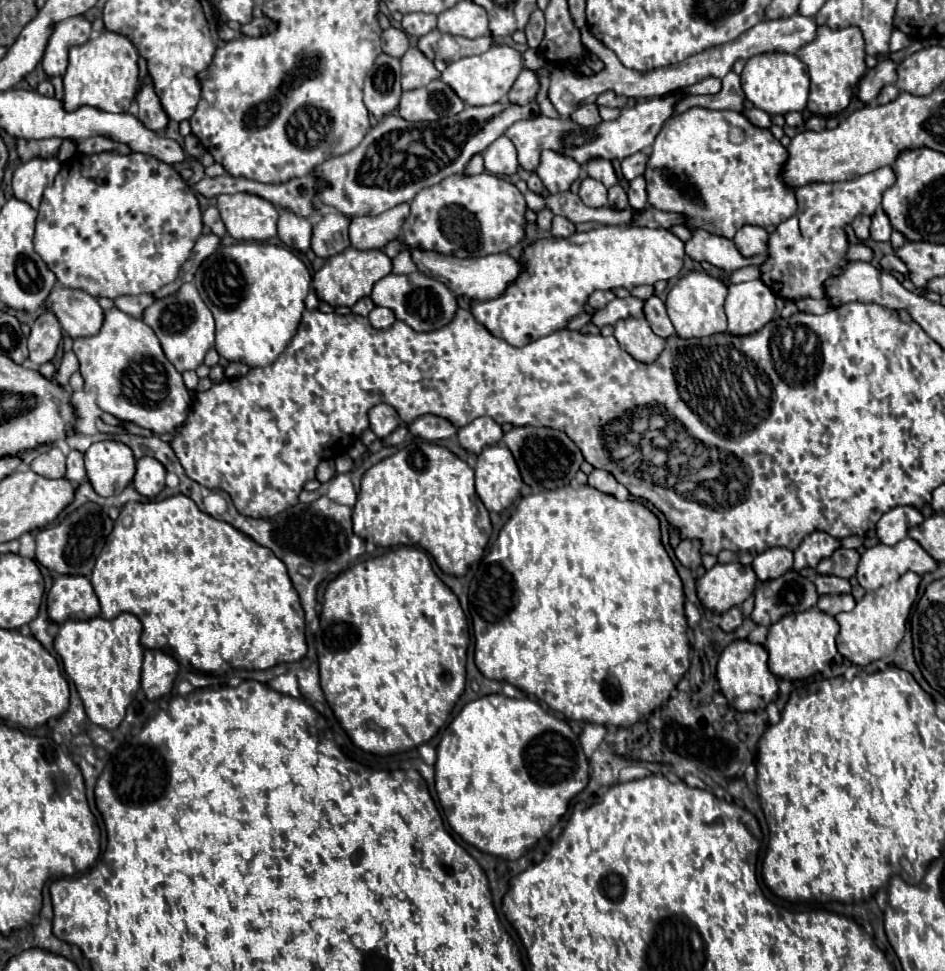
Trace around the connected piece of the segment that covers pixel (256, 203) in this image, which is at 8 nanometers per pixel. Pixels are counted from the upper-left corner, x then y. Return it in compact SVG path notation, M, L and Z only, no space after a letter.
M251 193L219 195L217 209L227 233L237 241L267 241L277 235L277 207Z

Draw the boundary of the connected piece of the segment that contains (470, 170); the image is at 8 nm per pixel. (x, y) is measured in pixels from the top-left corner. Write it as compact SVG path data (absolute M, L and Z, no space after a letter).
M473 155L471 157L471 161L467 163L467 167L463 169L463 175L479 175L479 173L483 173L485 171L485 167L483 167L483 155Z

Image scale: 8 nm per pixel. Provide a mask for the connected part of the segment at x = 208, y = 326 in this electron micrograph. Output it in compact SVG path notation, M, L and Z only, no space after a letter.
M183 283L177 293L163 297L163 299L155 299L153 305L149 305L143 311L141 319L155 331L165 351L165 357L173 363L173 367L179 373L187 369L197 369L203 363L205 353L213 347L215 321L207 305L201 301L197 287L193 283Z

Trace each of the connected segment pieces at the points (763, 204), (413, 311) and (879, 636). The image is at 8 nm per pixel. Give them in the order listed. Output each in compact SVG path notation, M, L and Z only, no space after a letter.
M693 107L667 119L651 147L645 171L649 205L665 213L683 215L685 227L691 231L705 229L727 239L733 239L735 233L745 225L779 225L797 213L795 189L783 181L783 167L787 159L789 153L781 141L775 139L769 129L761 129L749 123L741 113Z
M415 271L409 275L391 273L383 279L379 279L371 291L371 299L375 305L391 309L397 319L401 319L415 331L433 331L433 329L445 327L447 323L451 323L451 319L457 311L455 295L443 283L423 275L421 271Z
M905 573L899 581L879 587L875 591L865 593L861 601L857 601L855 609L849 613L835 615L841 631L837 635L837 649L843 657L847 657L853 665L869 665L871 661L883 659L891 655L905 633L905 621L909 617L911 605L917 597L921 577L917 573Z

